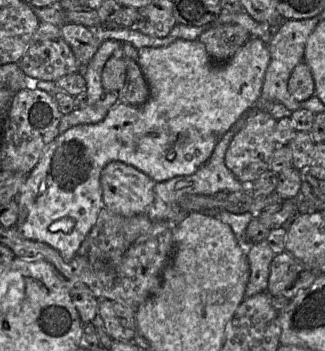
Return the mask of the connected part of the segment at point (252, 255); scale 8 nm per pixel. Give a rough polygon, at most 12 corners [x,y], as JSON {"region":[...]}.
{"region":[[265,239],[248,245],[245,296],[267,290],[275,253]]}

